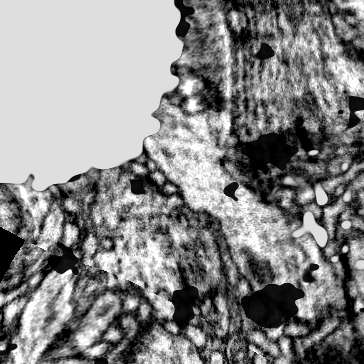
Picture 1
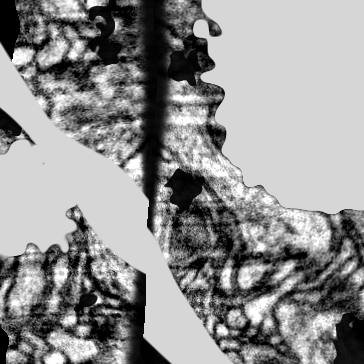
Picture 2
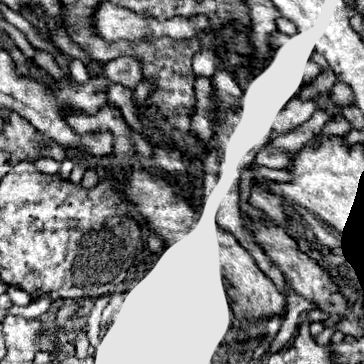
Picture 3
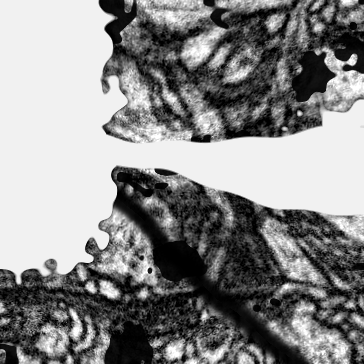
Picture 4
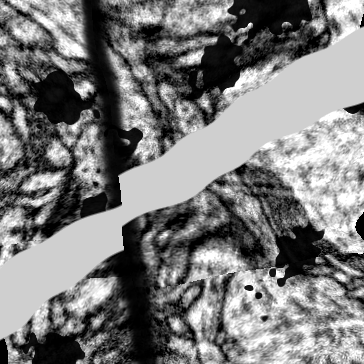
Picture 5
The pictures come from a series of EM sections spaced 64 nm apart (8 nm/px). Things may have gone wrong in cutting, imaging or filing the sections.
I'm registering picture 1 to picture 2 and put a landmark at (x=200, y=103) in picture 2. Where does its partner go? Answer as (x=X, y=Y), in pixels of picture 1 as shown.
(x=216, y=145)

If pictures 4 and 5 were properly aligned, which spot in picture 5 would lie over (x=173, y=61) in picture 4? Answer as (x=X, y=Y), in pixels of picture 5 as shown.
(x=136, y=57)

